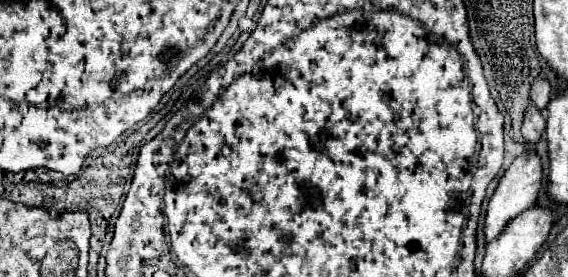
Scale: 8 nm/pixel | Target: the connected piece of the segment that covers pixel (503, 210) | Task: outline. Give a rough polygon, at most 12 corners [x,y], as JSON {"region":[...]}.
{"region":[[523,152],[501,176],[485,216],[493,240],[537,202],[543,166]]}

